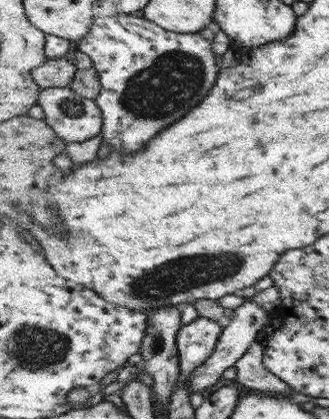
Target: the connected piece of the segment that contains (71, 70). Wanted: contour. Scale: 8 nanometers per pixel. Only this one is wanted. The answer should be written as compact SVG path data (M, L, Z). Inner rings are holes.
M72 56L50 58L46 64L34 70L33 77L43 90L58 87L66 88L72 86L78 71L78 65L76 65Z

